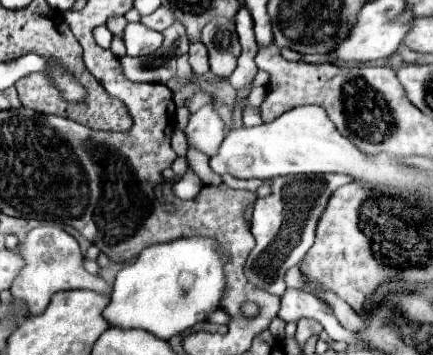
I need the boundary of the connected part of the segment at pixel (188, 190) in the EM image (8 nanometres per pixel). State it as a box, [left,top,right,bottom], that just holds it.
[173,167,203,199]

